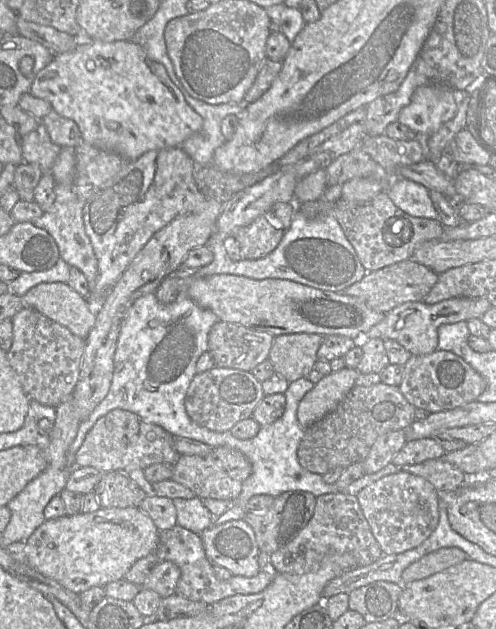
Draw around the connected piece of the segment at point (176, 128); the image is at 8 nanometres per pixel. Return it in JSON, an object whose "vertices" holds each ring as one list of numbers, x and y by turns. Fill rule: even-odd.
{"vertices":[[91,40,77,45,72,51,55,54,53,60,35,75,29,93,48,102,62,117,74,121,84,142,114,152,127,161,134,161,150,150,181,146,203,124,202,117,187,104,164,66,150,60,145,51,131,40]]}

